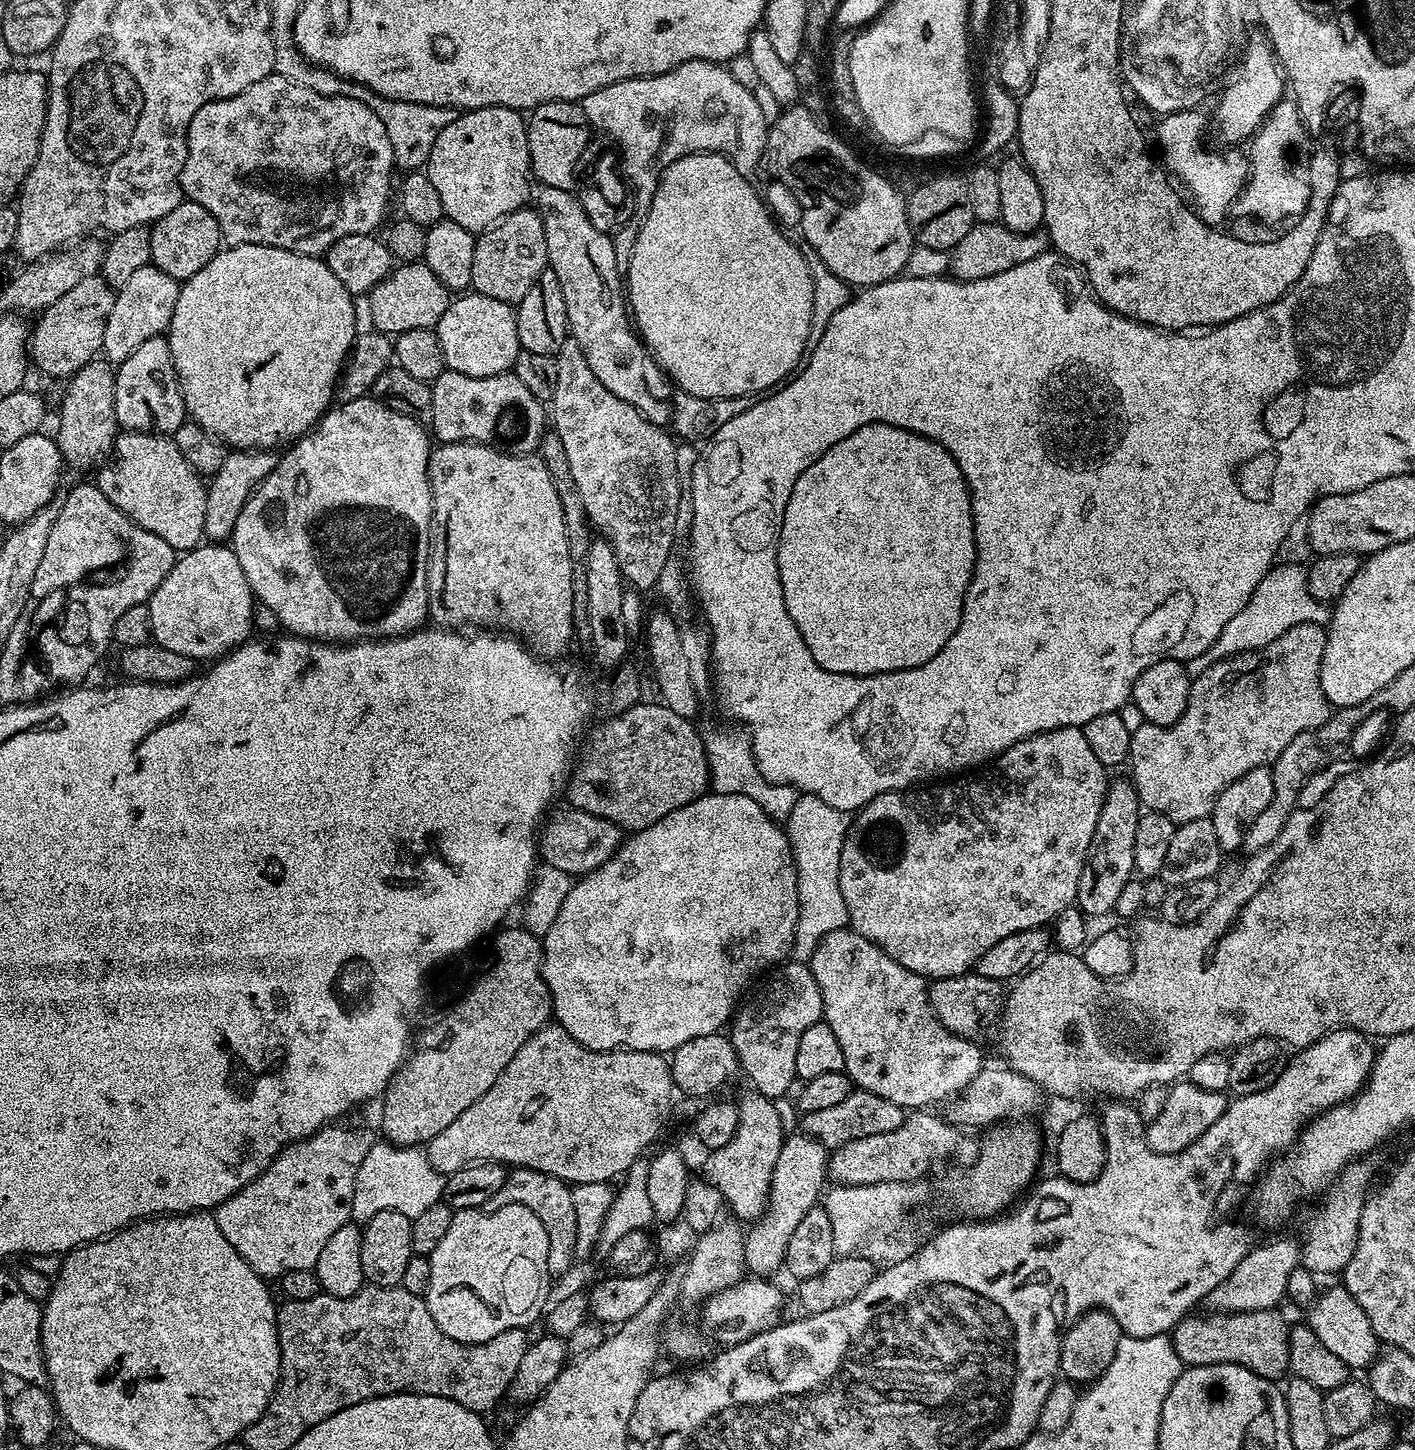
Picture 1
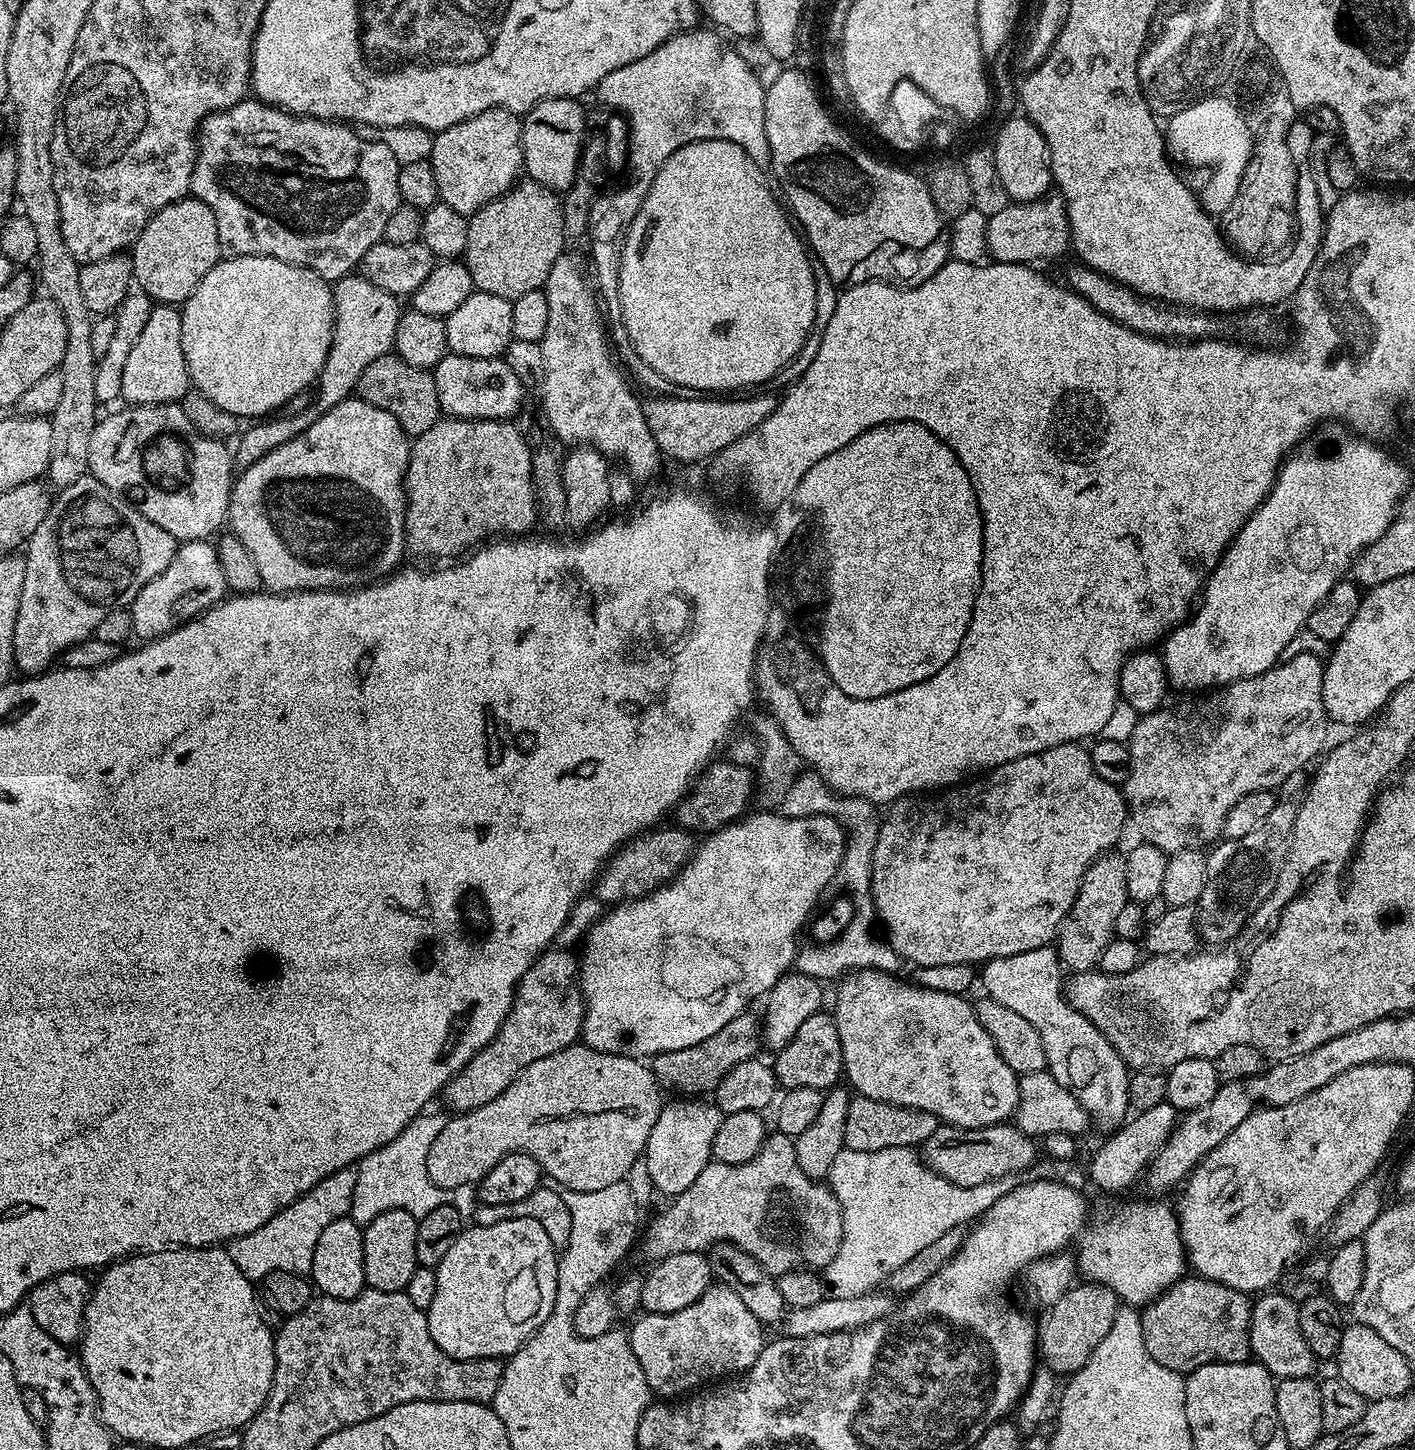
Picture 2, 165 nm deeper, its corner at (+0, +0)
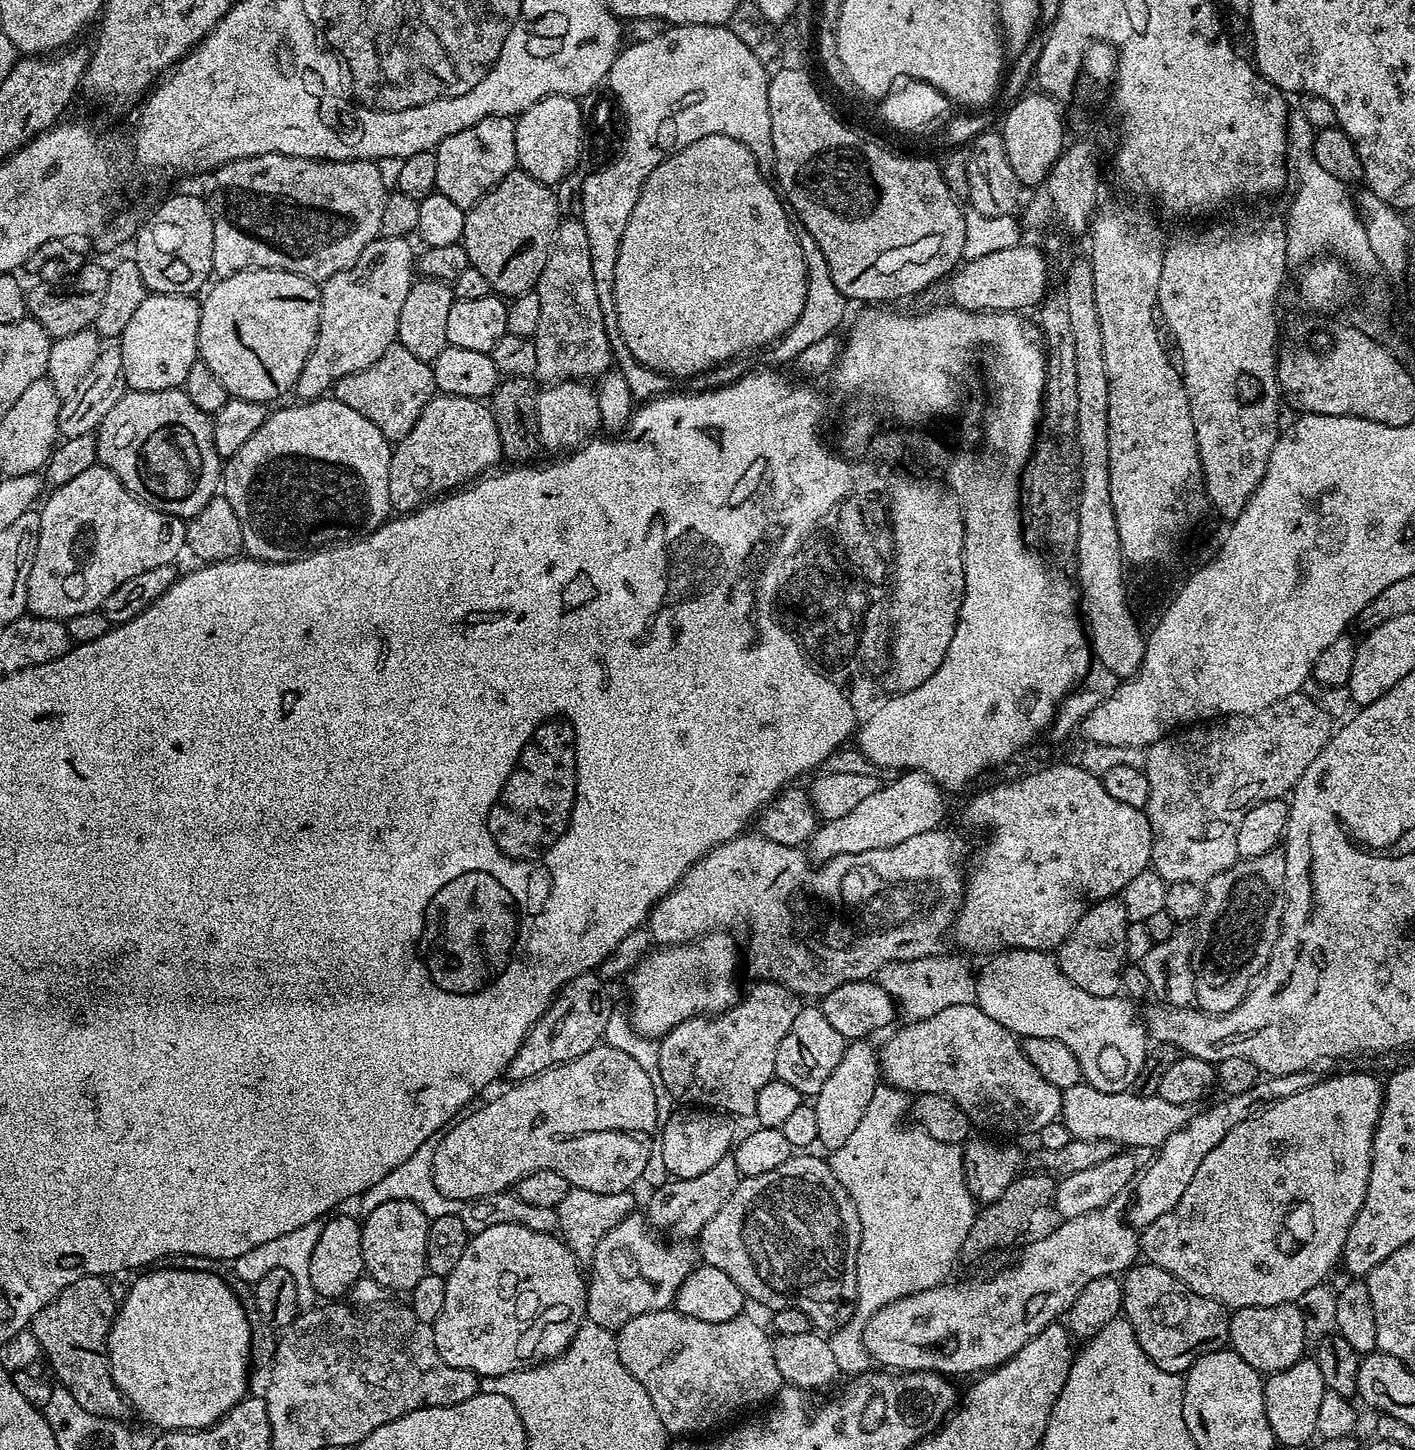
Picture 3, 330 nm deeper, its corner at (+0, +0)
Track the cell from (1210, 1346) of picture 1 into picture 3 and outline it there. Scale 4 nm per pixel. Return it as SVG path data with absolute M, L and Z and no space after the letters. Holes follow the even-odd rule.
M1137 1262L1123 1273L1124 1311L1142 1350L1167 1372L1187 1373L1192 1363L1211 1352L1229 1347L1230 1312L1214 1298L1191 1292L1166 1270L1147 1262Z

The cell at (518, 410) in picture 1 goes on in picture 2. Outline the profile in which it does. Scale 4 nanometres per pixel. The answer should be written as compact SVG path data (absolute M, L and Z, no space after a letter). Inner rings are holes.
M449 354L434 370L440 411L454 420L507 420L521 411L526 390L502 358L466 358Z

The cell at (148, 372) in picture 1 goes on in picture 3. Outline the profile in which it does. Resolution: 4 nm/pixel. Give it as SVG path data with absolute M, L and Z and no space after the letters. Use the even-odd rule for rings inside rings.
M148 294L118 337L125 385L134 392L183 386L198 358L199 321L200 300L195 295Z

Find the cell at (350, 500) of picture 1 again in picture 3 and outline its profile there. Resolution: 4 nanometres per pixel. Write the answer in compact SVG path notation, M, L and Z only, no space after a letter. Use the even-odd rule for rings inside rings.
M321 398L319 400L306 400L303 402L292 402L289 408L280 408L269 411L266 422L238 446L238 454L227 457L222 468L222 494L226 497L242 526L243 551L251 559L265 560L271 564L281 564L291 560L299 560L301 556L319 550L329 542L344 542L349 538L360 538L369 532L376 531L382 527L393 515L394 509L390 502L390 458L392 457L393 445L366 418L363 414L358 414L358 410L346 406L346 402L338 402L334 398Z

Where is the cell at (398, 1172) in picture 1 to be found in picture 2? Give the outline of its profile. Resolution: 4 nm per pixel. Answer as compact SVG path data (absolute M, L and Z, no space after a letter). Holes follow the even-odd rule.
M425 1110L415 1116L402 1130L402 1134L398 1134L398 1138L386 1142L386 1146L374 1149L355 1165L356 1181L350 1213L354 1223L361 1226L368 1224L378 1218L378 1214L386 1214L386 1210L406 1210L411 1216L419 1218L449 1203L449 1189L430 1182L430 1174L426 1170L430 1146L434 1146L434 1138L442 1134L449 1122L447 1115L432 1111Z

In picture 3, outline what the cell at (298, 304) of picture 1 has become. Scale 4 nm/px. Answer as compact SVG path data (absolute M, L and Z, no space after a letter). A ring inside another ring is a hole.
M247 268L215 282L217 284L213 283L200 300L196 343L199 359L214 370L214 378L226 386L229 397L268 404L287 392L289 395L295 389L298 374L302 374L302 366L306 366L306 358L316 341L320 325L320 288L298 274L277 268Z

